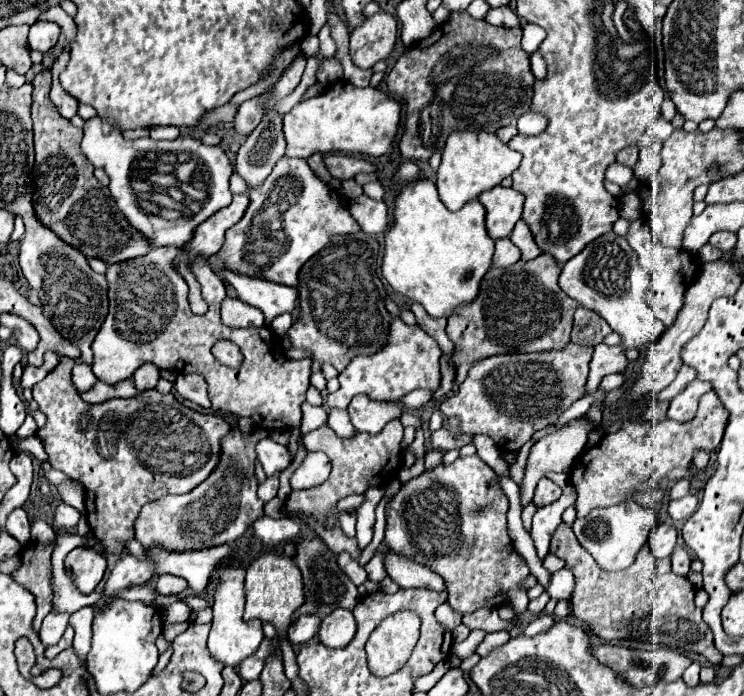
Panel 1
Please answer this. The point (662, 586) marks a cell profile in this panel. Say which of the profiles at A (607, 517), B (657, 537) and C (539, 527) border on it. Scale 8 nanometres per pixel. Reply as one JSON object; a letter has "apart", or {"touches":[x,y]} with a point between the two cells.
{"A":{"touches":[596,561]},"B":{"touches":[653,555]},"C":{"touches":[551,536]}}

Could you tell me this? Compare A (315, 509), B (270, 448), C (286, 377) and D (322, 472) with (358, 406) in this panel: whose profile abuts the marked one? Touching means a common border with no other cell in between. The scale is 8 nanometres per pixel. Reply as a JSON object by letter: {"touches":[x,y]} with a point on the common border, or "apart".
{"A":{"touches":[380,429]},"B":"apart","C":"apart","D":"apart"}

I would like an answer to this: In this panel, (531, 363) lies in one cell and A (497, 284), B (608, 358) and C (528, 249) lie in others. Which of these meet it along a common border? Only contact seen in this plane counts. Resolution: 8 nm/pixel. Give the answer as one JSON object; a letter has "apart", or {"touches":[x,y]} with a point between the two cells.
{"A":{"touches":[472,365]},"B":{"touches":[589,370]},"C":"apart"}

